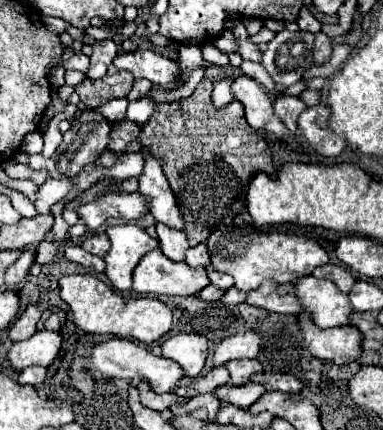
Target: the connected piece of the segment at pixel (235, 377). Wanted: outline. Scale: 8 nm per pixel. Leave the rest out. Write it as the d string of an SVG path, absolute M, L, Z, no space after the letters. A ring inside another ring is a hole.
M233 360L233 362L227 362L225 366L231 374L233 386L243 386L249 382L253 374L261 372L261 364L257 360Z

